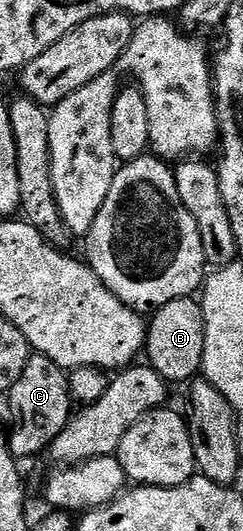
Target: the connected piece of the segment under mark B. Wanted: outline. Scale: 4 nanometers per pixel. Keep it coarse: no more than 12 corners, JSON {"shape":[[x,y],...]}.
{"shape":[[194,297],[158,307],[146,361],[168,384],[203,368],[205,316]]}

